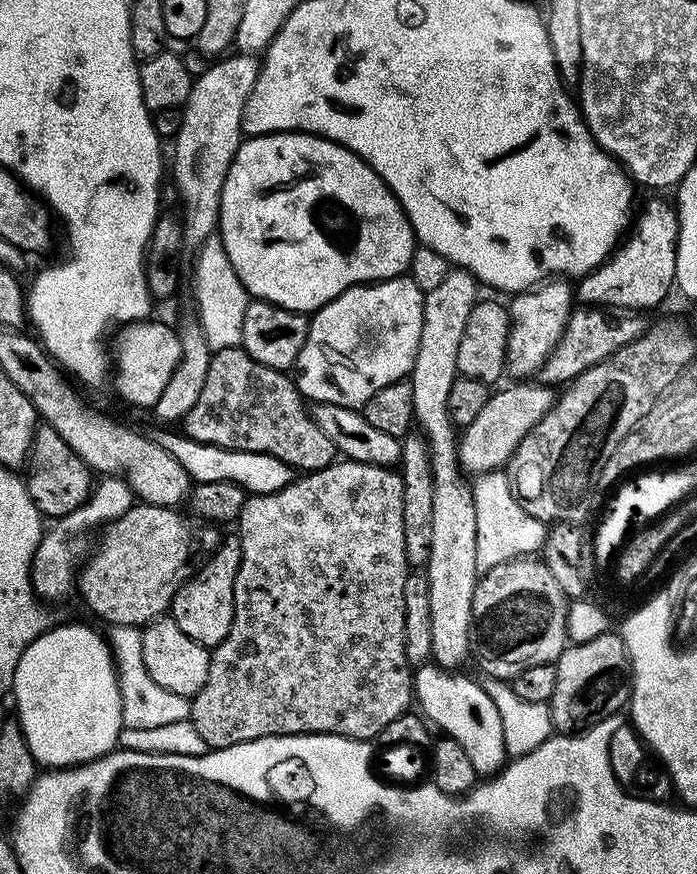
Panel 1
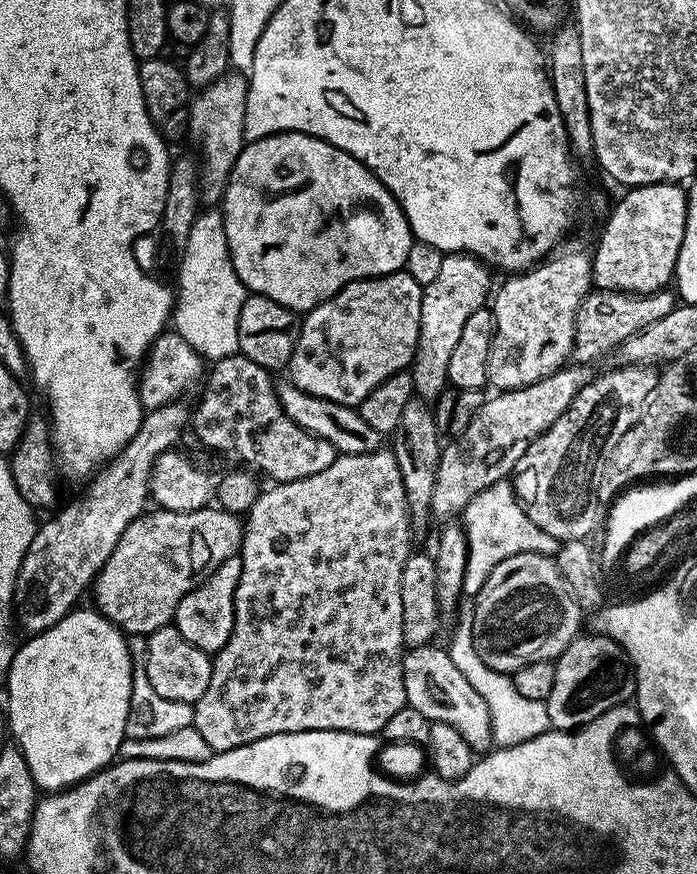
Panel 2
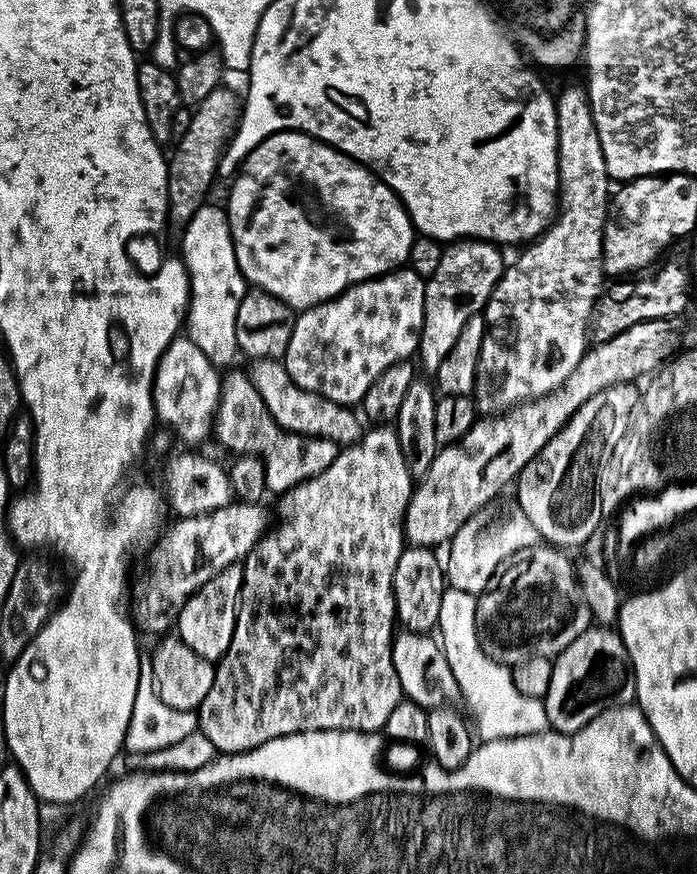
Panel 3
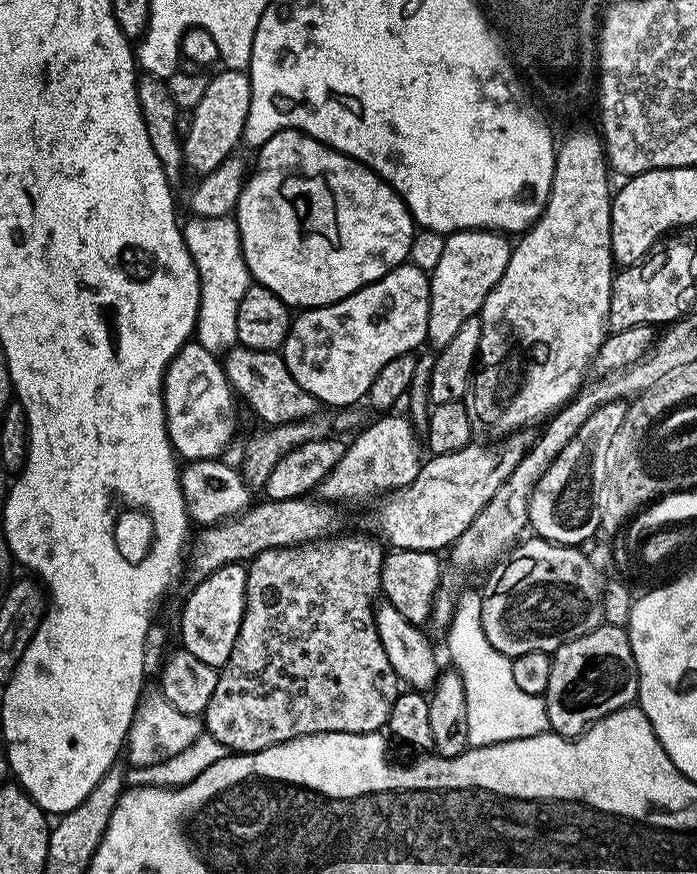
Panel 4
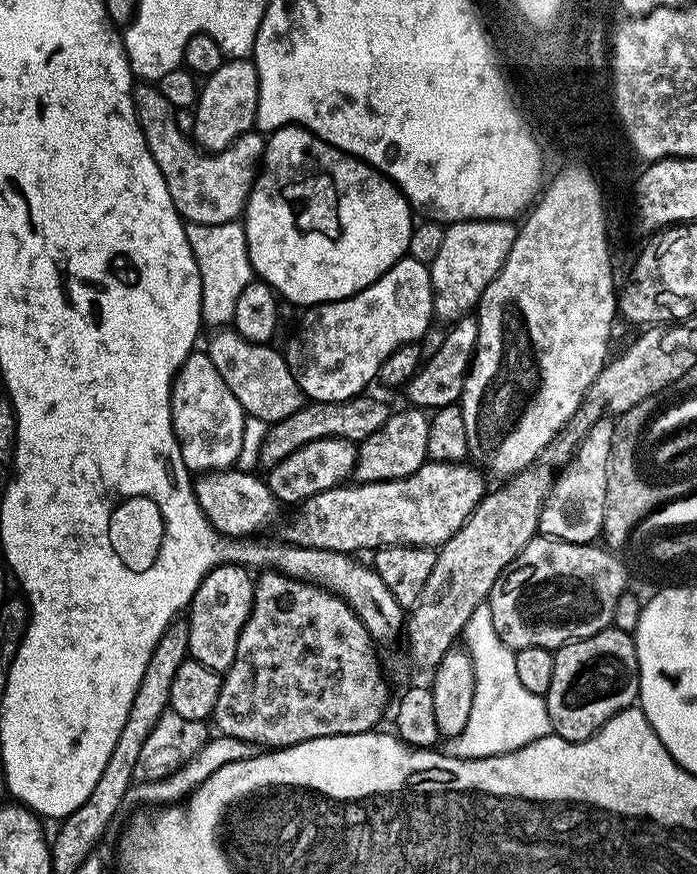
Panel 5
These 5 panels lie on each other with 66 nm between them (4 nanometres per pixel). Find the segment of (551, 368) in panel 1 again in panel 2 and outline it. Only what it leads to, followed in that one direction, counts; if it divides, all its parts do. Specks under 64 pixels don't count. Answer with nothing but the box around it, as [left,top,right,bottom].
[570,290,678,365]

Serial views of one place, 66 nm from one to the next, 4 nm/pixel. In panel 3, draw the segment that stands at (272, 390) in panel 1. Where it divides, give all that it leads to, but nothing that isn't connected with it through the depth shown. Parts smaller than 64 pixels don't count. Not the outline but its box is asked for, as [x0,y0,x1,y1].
[214,371,338,494]

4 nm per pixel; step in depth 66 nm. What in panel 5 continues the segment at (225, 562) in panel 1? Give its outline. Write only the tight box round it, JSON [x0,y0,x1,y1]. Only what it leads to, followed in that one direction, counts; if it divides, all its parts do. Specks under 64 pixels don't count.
[186,564,255,674]

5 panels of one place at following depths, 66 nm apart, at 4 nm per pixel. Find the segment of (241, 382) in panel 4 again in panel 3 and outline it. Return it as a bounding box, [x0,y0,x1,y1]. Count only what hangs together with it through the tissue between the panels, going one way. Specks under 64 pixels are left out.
[246,360,365,446]

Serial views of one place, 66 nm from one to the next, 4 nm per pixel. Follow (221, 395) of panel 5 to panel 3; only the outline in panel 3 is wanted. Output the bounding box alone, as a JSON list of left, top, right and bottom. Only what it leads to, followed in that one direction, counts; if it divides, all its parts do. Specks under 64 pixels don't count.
[152,335,221,446]

